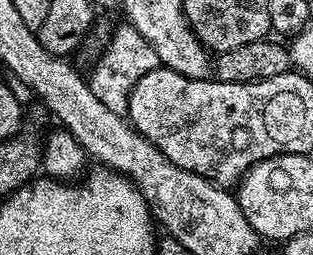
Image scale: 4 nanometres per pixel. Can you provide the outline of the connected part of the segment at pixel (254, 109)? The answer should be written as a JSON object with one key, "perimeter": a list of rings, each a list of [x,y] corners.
{"perimeter":[[[161,66],[146,73],[128,93],[126,116],[132,127],[144,139],[153,143],[174,166],[181,167],[182,170],[208,174],[215,164],[222,163],[227,156],[232,156],[235,152],[247,153],[252,148],[248,136],[264,132],[260,124],[264,124],[264,116],[268,116],[270,105],[273,104],[276,92],[280,92],[280,88],[284,88],[284,75],[256,79],[252,83],[231,84],[215,78],[191,79]]]}

